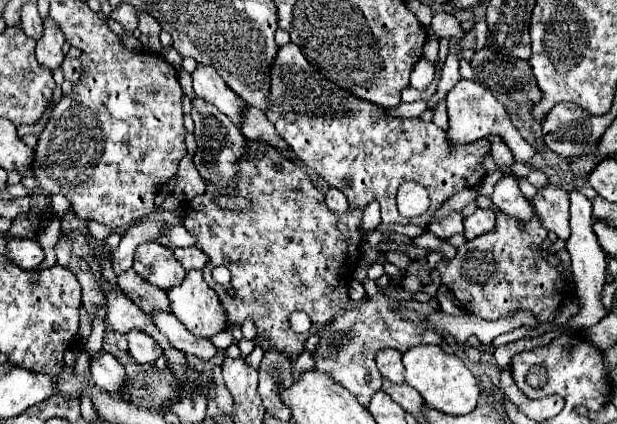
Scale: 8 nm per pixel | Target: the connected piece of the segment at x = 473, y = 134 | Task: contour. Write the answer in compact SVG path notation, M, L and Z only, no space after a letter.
M461 79L450 89L450 93L446 97L446 105L448 105L448 119L450 119L448 137L452 139L452 145L474 143L474 141L488 137L488 135L500 135L504 139L504 143L510 147L510 151L514 153L516 161L530 161L532 155L536 153L536 149L520 137L518 129L512 127L512 121L504 109L504 105L493 96L488 88L482 87L480 83Z

